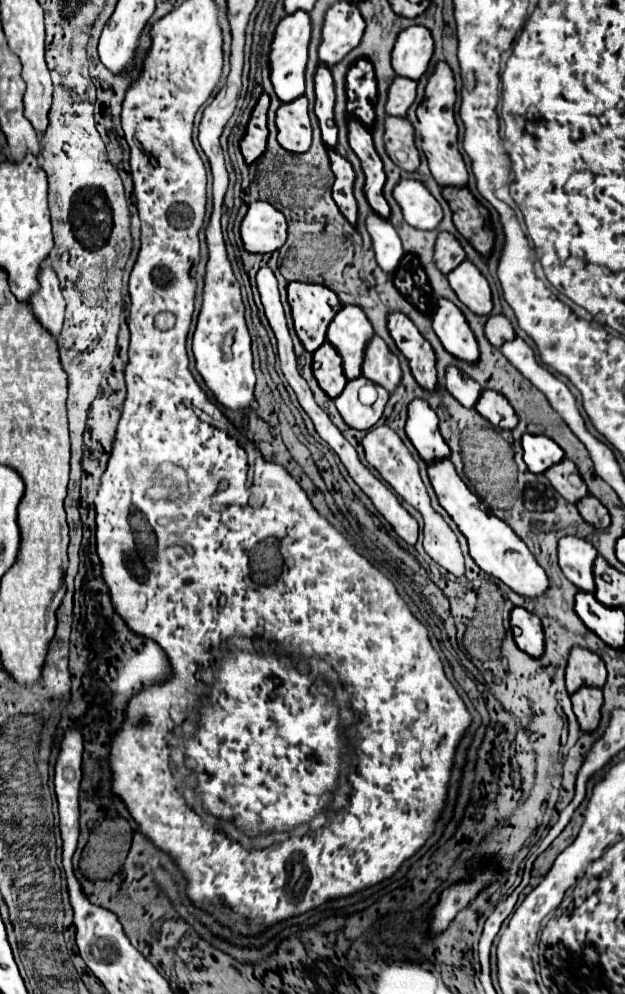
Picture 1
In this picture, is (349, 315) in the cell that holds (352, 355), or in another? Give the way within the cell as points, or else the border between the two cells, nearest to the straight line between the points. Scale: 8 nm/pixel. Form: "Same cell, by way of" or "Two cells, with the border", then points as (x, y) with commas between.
Same cell, by way of (360, 334)

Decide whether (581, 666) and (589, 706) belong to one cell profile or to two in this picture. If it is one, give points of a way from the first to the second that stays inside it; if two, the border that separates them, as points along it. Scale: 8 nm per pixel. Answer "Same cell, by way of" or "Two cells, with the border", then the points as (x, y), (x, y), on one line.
Two cells, with the border (571, 694), (575, 693), (577, 689), (580, 689), (584, 686), (602, 688)

